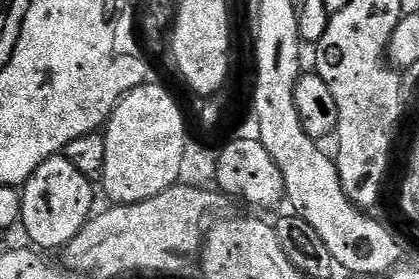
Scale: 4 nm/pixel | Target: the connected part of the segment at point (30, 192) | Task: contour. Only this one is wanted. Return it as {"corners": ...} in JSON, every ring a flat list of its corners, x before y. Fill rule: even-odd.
{"corners":[[62,155,46,159,34,175,25,181,20,195,20,220,24,225,33,246,40,251,48,249,63,250,82,231,82,227,93,216,92,209,93,182,74,163]]}

